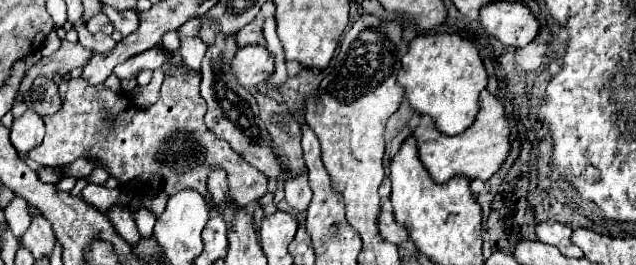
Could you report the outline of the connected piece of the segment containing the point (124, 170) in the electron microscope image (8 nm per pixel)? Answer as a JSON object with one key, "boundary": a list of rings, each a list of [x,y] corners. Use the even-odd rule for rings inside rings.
{"boundary":[[[181,67],[165,73],[161,95],[149,109],[137,109],[127,97],[117,97],[103,85],[91,87],[85,79],[71,79],[63,107],[43,117],[47,133],[41,145],[37,145],[29,159],[43,167],[71,165],[79,157],[87,157],[101,163],[121,183],[135,181],[143,175],[147,183],[149,175],[163,175],[163,189],[173,195],[181,189],[197,189],[211,203],[207,191],[209,167],[223,167],[229,177],[229,195],[245,207],[267,193],[269,179],[253,169],[239,153],[235,153],[223,139],[211,135],[203,123],[205,101],[199,95],[201,77],[193,69]]]}

